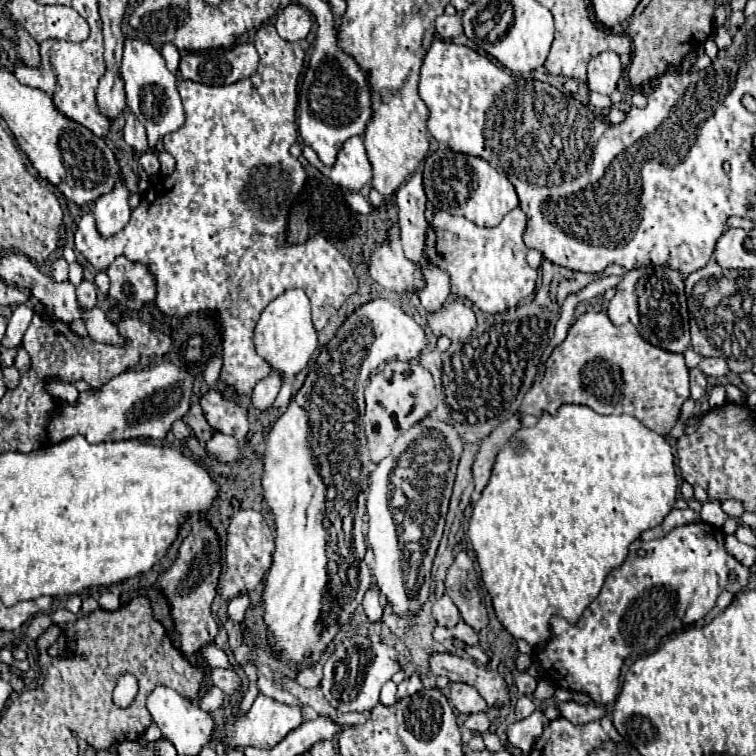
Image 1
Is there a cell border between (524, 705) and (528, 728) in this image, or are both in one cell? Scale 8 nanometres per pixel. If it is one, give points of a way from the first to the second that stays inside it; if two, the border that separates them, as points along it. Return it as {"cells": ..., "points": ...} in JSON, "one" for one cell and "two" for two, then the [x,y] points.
{"cells":"two","points":[[517,721],[522,721],[523,719],[529,717],[529,715],[531,715],[533,711],[536,711],[536,708],[538,706]]}

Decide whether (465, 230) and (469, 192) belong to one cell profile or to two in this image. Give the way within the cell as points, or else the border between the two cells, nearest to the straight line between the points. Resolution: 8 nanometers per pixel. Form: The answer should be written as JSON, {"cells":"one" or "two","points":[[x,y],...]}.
{"cells":"two","points":[[440,209],[440,212],[448,212],[450,216],[466,217],[469,221],[473,221],[475,225],[490,228],[494,227]]}

